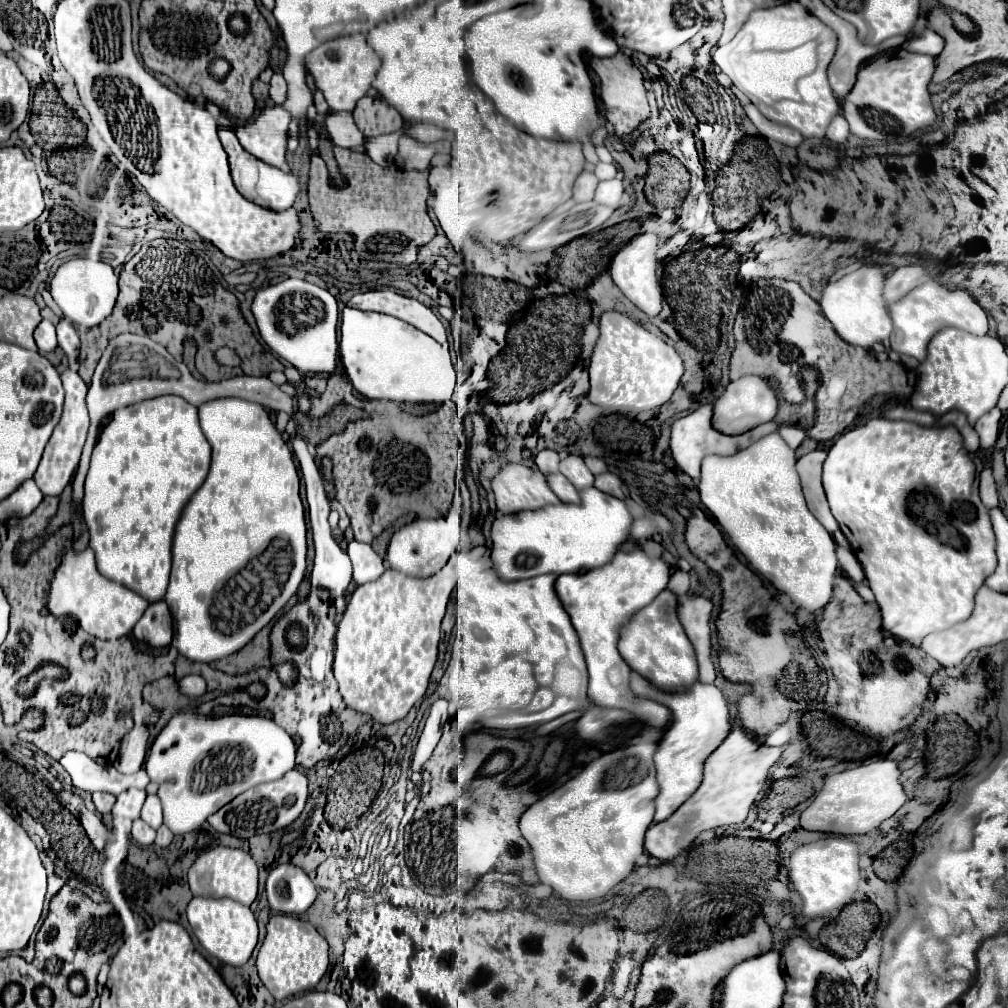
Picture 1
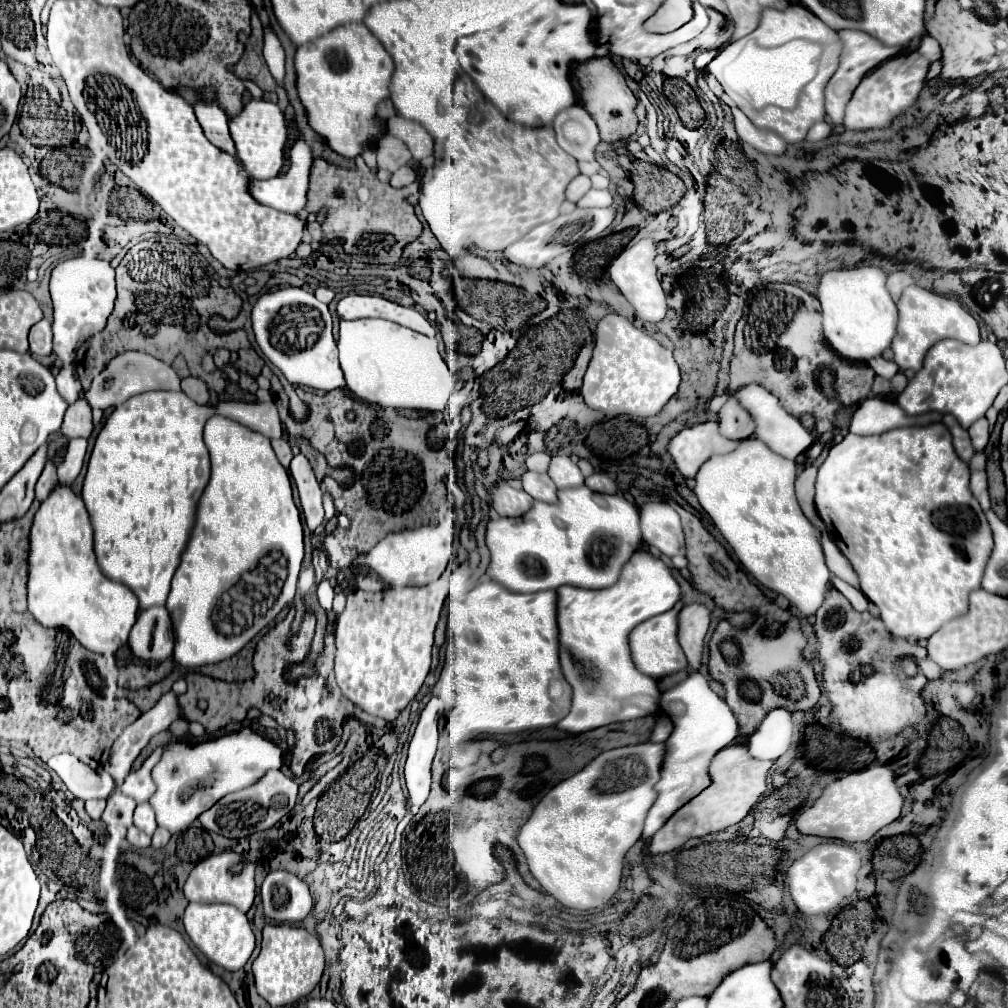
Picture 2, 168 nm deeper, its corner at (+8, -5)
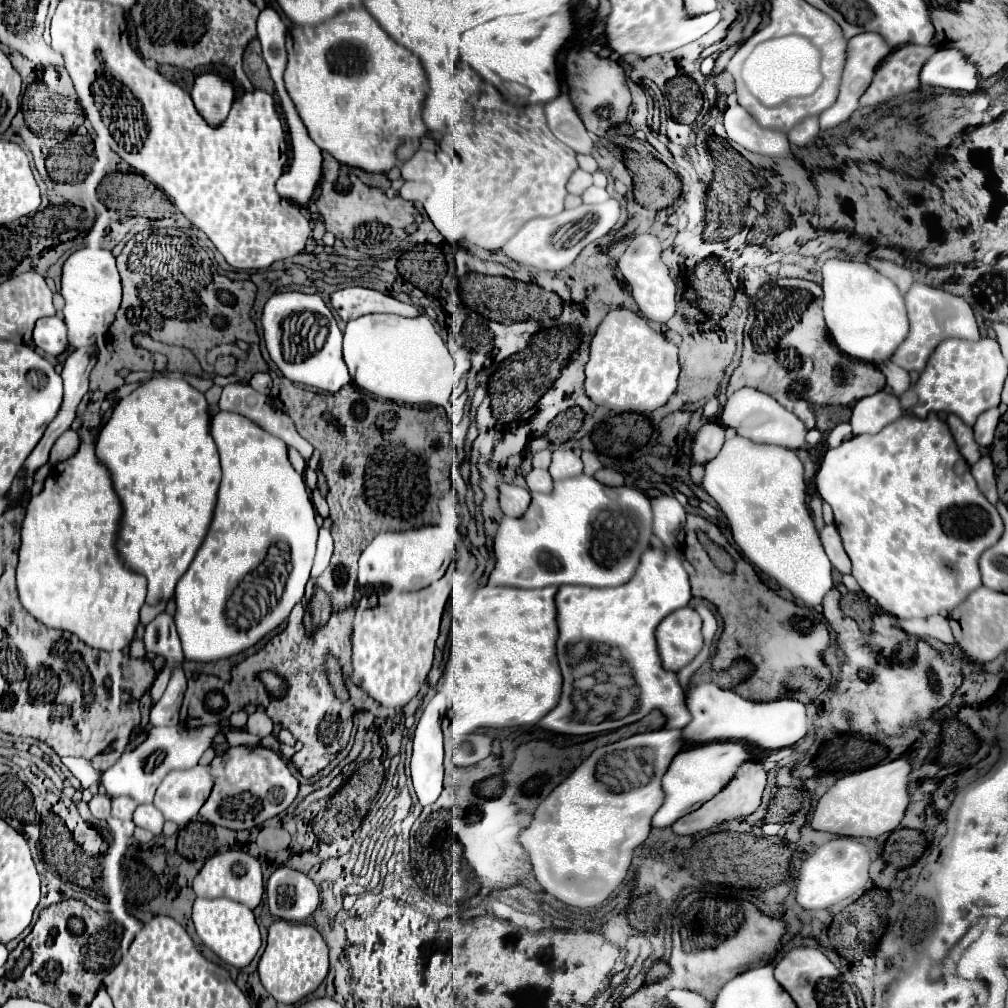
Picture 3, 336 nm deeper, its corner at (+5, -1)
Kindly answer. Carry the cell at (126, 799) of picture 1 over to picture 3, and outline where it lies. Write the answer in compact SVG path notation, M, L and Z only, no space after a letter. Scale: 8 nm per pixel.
M120 796L112 800L112 816L120 820L132 820L132 814L136 810L136 802L128 796Z

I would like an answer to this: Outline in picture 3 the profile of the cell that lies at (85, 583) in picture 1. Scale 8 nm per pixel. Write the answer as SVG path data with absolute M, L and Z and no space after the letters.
M78 428L80 446L76 454L52 466L40 494L32 496L22 522L22 544L18 552L16 584L22 606L44 626L68 630L84 644L98 650L126 648L138 626L138 612L146 598L146 578L124 566L118 556L116 540L120 530L122 506L114 490L112 476L96 456L96 438L90 428Z

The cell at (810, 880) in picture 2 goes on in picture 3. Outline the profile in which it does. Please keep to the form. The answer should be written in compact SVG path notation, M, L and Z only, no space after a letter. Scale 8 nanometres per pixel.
M836 838L822 844L810 858L802 862L802 868L798 872L798 882L796 882L798 904L806 910L824 910L846 900L848 896L864 888L868 880L870 862L872 860L868 848L856 838Z

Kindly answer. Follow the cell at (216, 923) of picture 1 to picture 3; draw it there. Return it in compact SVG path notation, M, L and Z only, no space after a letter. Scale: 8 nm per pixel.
M196 898L194 902L194 912L192 912L192 922L196 926L196 932L204 946L208 946L214 954L218 954L226 964L244 968L248 966L256 952L260 950L260 930L256 924L256 918L252 910L240 902L226 900L226 898Z

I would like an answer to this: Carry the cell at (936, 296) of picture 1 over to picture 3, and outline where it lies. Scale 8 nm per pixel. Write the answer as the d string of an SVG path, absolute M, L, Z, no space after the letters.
M916 282L906 294L906 308L908 308L908 318L910 318L910 334L894 352L892 362L908 372L922 372L932 350L946 338L962 338L962 340L980 338L974 312L968 306L968 302L964 302L964 298L960 296L952 296L944 290Z

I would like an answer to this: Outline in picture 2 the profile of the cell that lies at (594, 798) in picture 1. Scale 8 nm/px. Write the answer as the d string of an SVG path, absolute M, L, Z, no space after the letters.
M653 742L603 752L581 772L559 782L541 798L529 820L521 826L517 842L527 858L531 874L539 880L543 892L551 894L563 906L575 910L591 910L607 904L613 898L621 884L625 854L641 838L643 820L657 798L653 786L659 778L663 754L665 746Z

